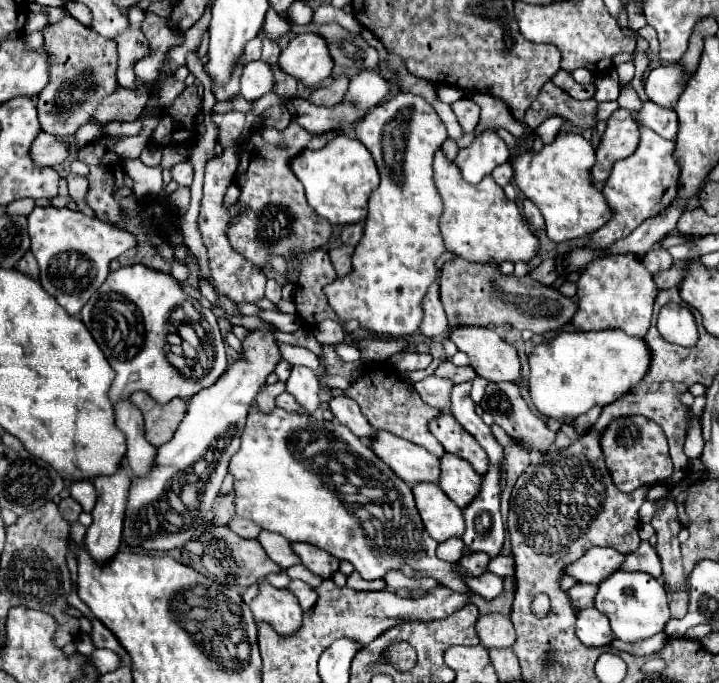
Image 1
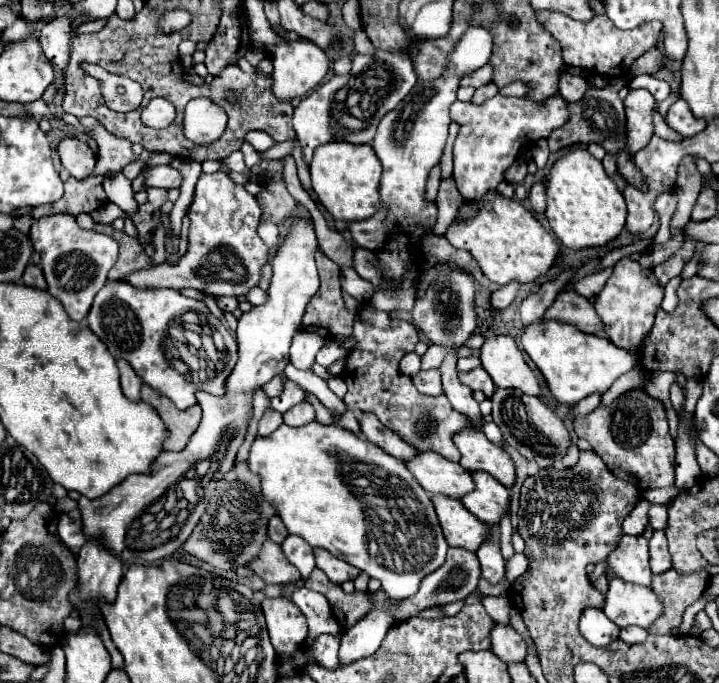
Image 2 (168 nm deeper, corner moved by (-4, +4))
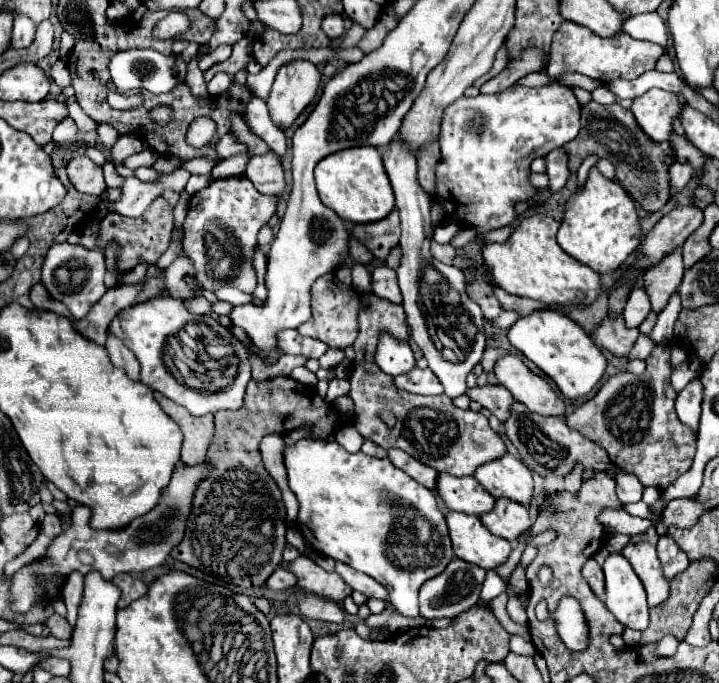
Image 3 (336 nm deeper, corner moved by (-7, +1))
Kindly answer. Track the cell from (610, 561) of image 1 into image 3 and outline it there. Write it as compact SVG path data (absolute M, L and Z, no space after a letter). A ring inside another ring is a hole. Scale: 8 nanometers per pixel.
M652 526L648 532L638 534L636 540L630 540L622 550L622 556L632 564L638 578L642 580L652 606L658 606L668 598L668 580L664 578L656 556L656 542L658 536L656 528Z

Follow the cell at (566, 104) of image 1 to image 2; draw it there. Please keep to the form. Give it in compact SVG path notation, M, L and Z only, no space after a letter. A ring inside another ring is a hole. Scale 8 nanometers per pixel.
M613 81L609 87L603 87L603 89L587 89L585 97L577 103L569 103L569 121L561 127L561 129L555 129L547 143L549 143L549 149L551 151L559 151L563 147L569 147L569 145L577 145L577 143L583 143L583 145L589 145L589 143L597 143L601 145L607 153L613 153L617 155L617 171L619 175L629 183L629 185L635 185L637 189L643 189L647 187L647 181L645 177L641 175L641 171L637 169L637 165L633 163L633 157L627 153L627 127L625 127L625 107L623 107L623 101L619 99L619 89L623 87L623 81Z

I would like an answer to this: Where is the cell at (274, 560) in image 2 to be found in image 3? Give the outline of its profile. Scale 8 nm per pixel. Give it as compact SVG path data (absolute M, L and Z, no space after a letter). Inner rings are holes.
M296 558L290 564L280 564L280 568L290 570L296 576L296 586L308 594L316 594L330 600L344 600L352 594L352 588L336 574L322 570L312 558Z

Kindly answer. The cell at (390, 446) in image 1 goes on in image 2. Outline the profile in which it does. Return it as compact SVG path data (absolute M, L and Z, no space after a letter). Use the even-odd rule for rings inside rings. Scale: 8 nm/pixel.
M419 453L415 461L407 463L419 485L431 495L445 495L461 499L473 491L473 477L439 453Z

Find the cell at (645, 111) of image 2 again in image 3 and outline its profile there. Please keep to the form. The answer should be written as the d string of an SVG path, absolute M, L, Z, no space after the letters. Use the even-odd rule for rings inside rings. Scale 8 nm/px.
M652 88L632 100L632 114L650 140L666 142L672 132L672 120L680 114L676 94Z

